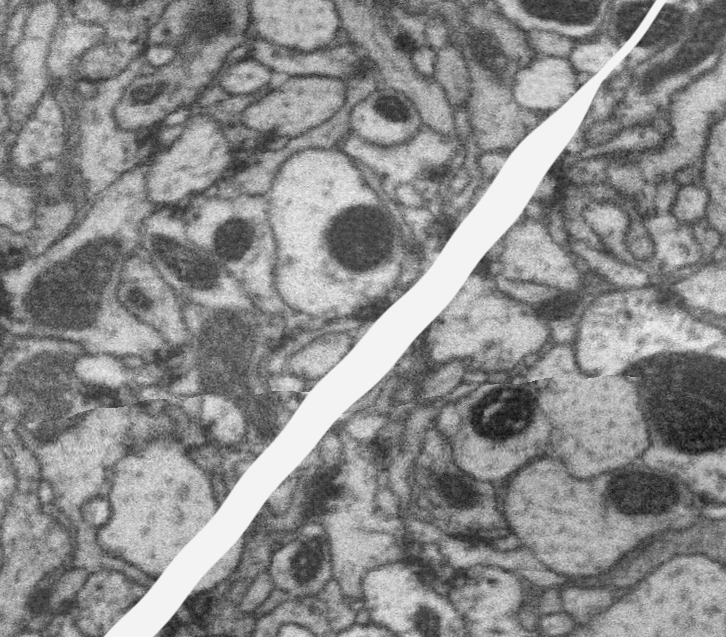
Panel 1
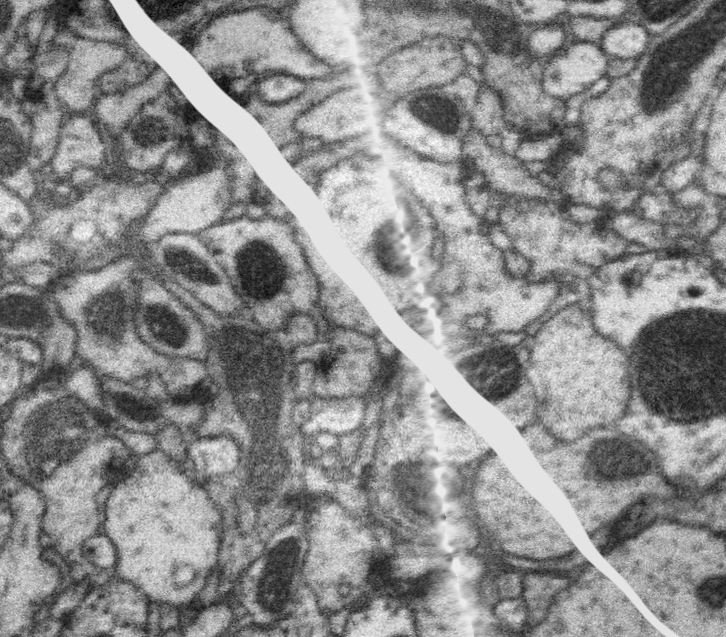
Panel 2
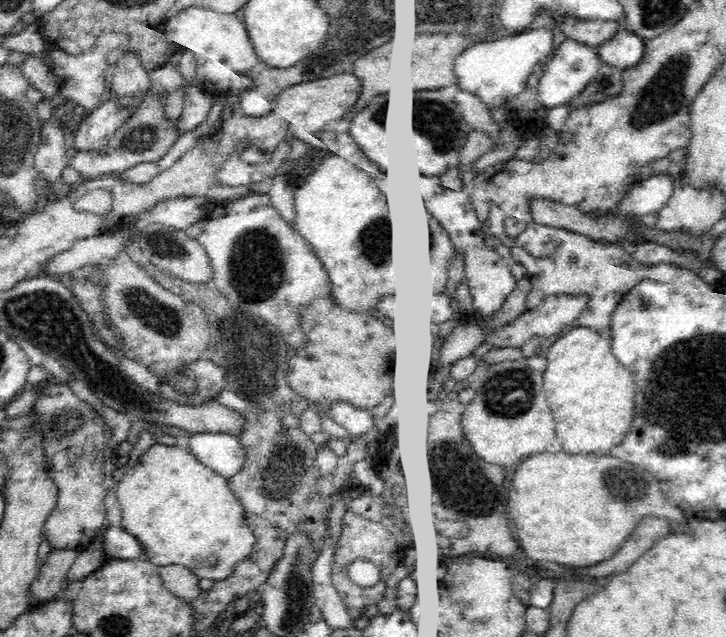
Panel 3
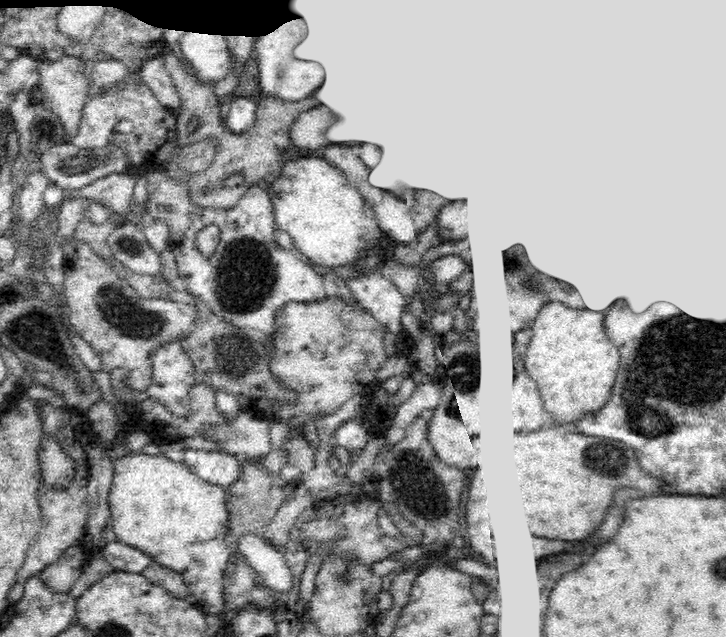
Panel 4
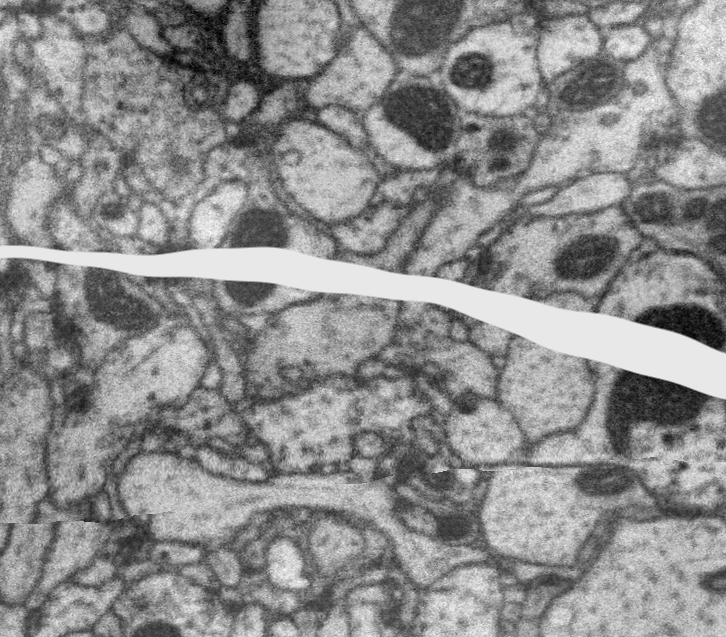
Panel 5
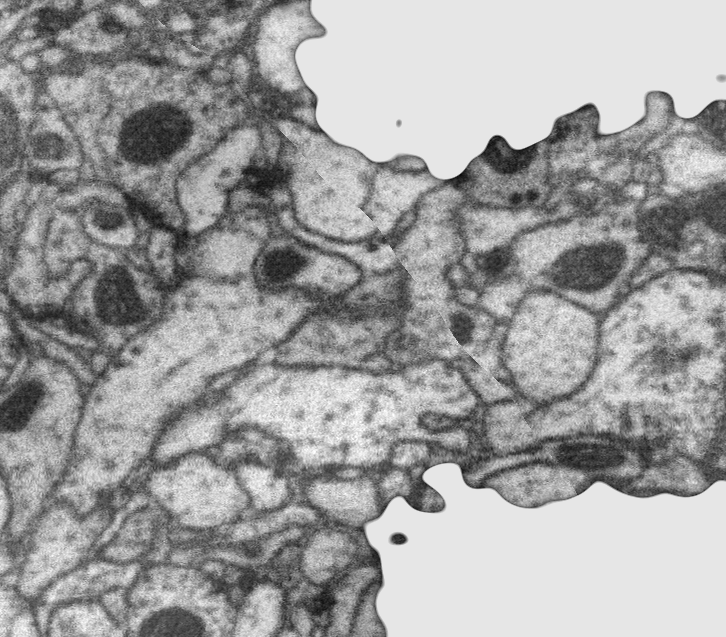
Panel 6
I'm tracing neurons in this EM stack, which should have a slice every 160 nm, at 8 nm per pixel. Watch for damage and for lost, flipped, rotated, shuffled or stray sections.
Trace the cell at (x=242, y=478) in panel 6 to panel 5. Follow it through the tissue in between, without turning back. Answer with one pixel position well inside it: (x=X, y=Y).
(x=232, y=466)

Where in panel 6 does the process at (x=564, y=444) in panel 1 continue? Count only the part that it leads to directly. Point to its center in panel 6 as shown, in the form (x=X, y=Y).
(x=551, y=347)

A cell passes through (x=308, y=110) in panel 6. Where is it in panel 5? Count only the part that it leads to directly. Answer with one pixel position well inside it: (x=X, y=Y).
(x=339, y=120)

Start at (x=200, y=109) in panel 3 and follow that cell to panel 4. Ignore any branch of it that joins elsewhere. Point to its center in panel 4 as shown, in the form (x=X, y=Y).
(x=154, y=73)

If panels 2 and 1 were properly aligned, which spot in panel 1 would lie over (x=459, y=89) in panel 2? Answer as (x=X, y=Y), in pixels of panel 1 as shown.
(x=422, y=84)

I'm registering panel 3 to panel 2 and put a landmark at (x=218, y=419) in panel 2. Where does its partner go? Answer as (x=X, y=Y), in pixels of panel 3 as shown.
(x=225, y=414)

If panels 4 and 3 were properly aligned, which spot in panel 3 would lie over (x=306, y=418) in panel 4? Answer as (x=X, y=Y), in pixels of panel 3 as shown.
(x=320, y=409)

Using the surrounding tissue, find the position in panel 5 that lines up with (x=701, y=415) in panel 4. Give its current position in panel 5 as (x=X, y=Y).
(x=681, y=446)

